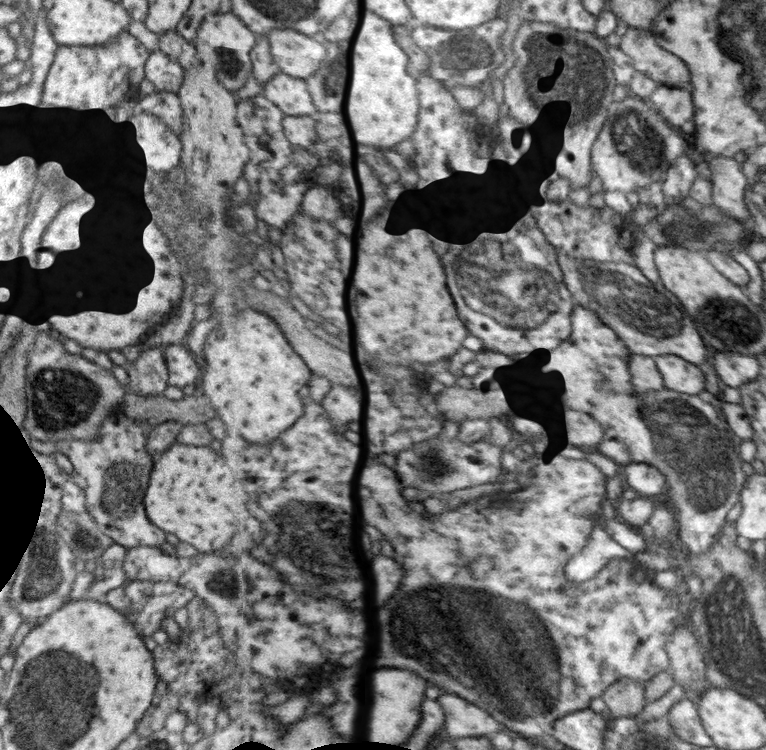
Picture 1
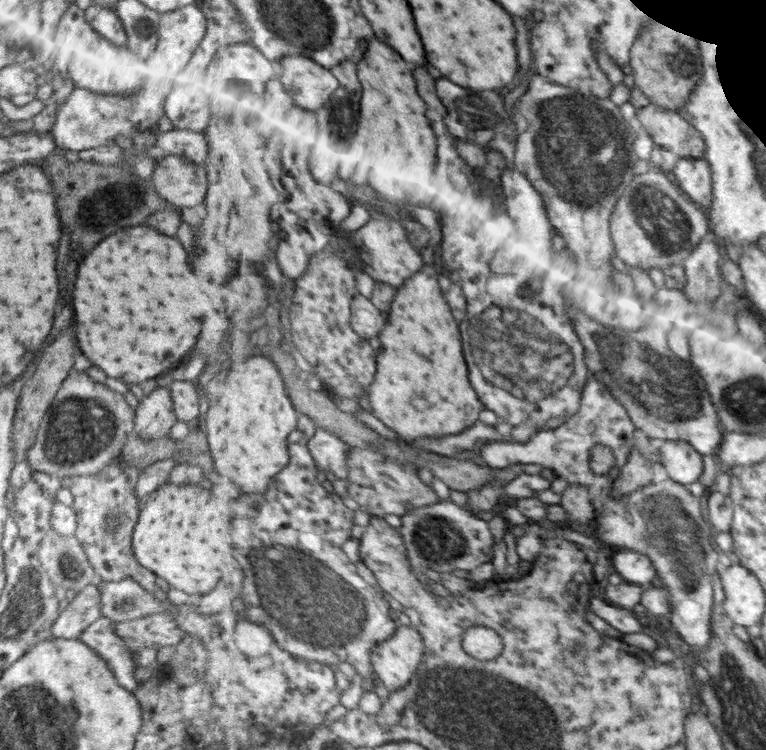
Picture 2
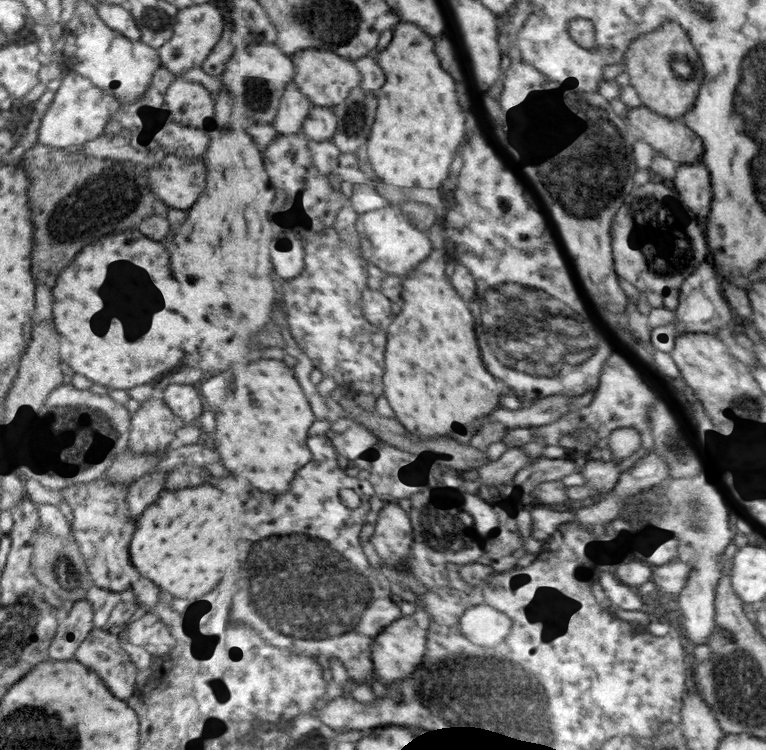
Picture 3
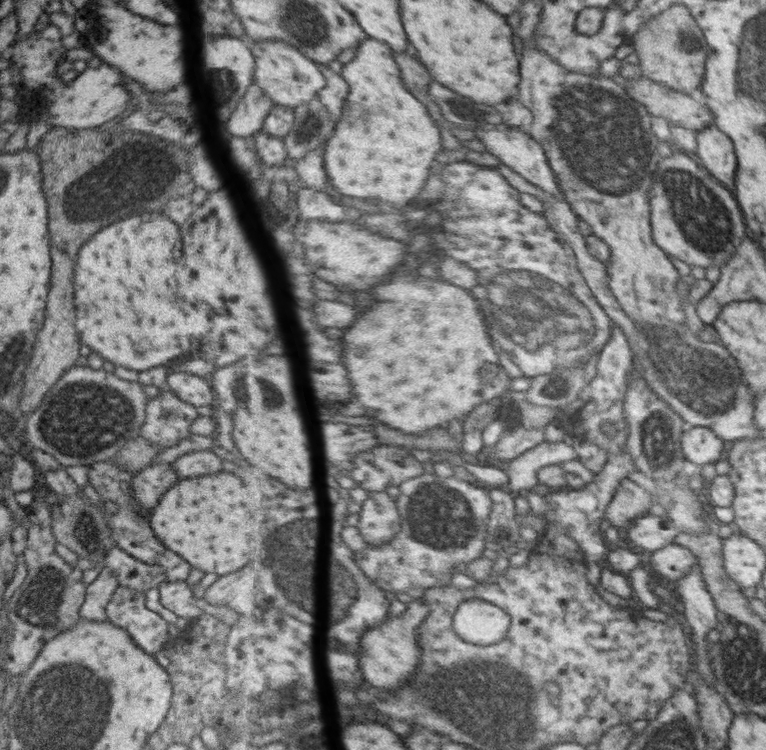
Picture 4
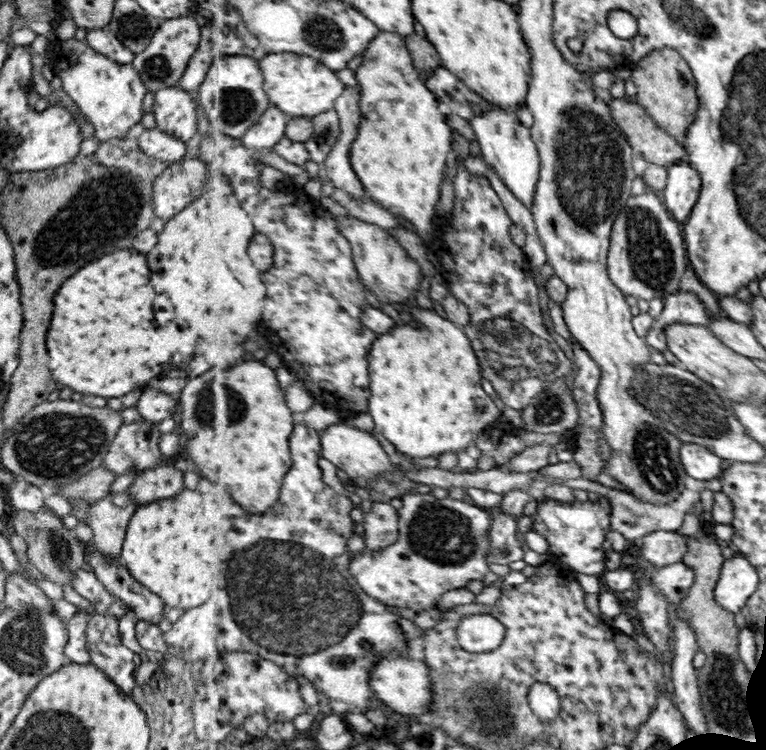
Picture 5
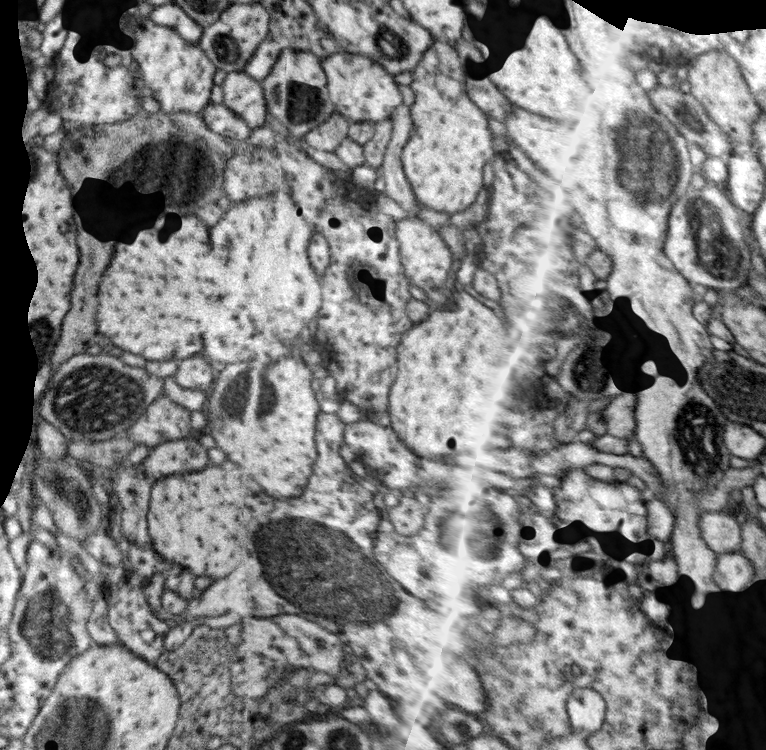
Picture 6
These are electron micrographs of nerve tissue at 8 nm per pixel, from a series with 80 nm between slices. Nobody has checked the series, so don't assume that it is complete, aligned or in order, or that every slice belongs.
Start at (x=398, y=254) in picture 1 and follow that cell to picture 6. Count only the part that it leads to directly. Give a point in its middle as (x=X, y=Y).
(x=449, y=382)

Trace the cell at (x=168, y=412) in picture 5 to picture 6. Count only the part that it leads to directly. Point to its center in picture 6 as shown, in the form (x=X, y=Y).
(x=194, y=374)

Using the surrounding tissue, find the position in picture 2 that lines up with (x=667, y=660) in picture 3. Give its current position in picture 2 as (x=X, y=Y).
(x=673, y=687)

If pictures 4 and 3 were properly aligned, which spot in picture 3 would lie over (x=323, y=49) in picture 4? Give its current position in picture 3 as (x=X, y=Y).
(x=358, y=44)

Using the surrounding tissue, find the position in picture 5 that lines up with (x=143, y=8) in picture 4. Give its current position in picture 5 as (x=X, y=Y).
(x=100, y=41)

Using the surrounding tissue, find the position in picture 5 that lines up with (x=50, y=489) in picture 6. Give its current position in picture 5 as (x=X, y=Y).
(x=26, y=529)

